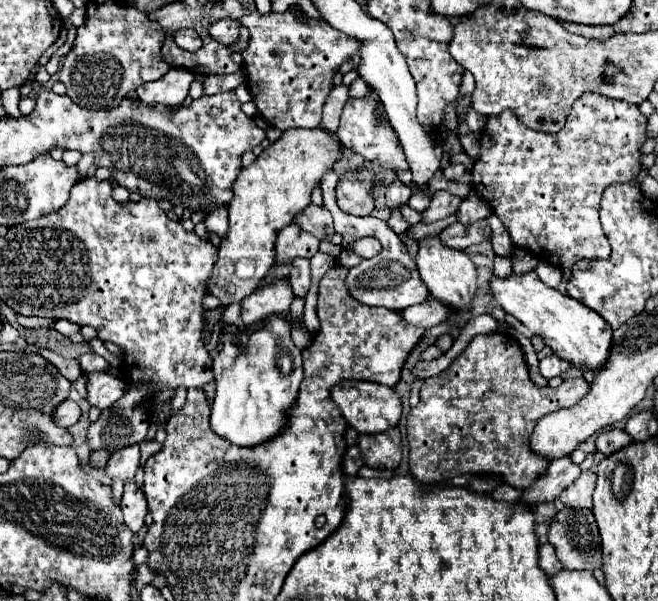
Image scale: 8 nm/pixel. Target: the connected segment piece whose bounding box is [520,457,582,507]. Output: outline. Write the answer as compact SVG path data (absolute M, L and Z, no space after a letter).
M570 457L552 461L546 471L548 473L538 477L538 481L522 493L520 503L526 503L530 507L536 507L538 503L552 503L560 495L560 491L582 473L580 467L570 461Z

